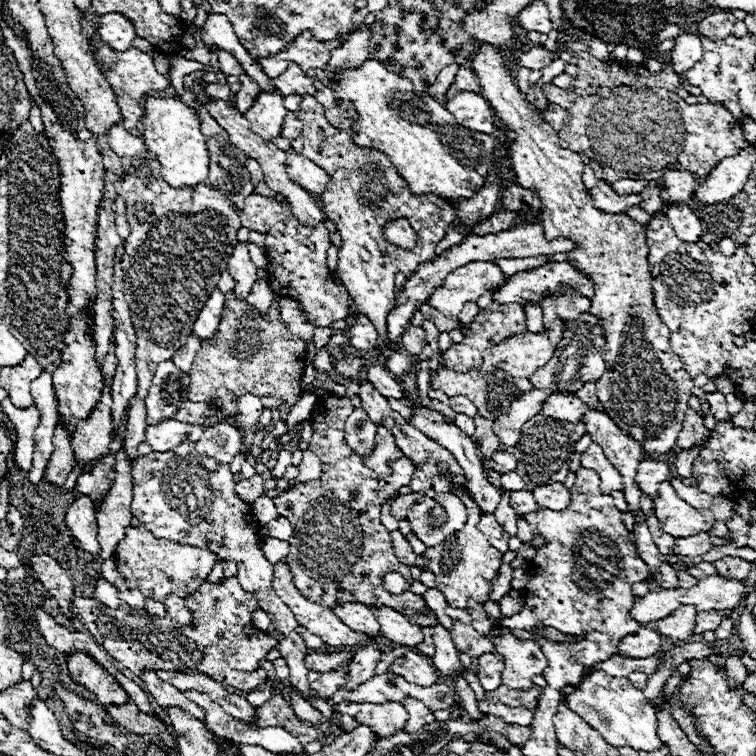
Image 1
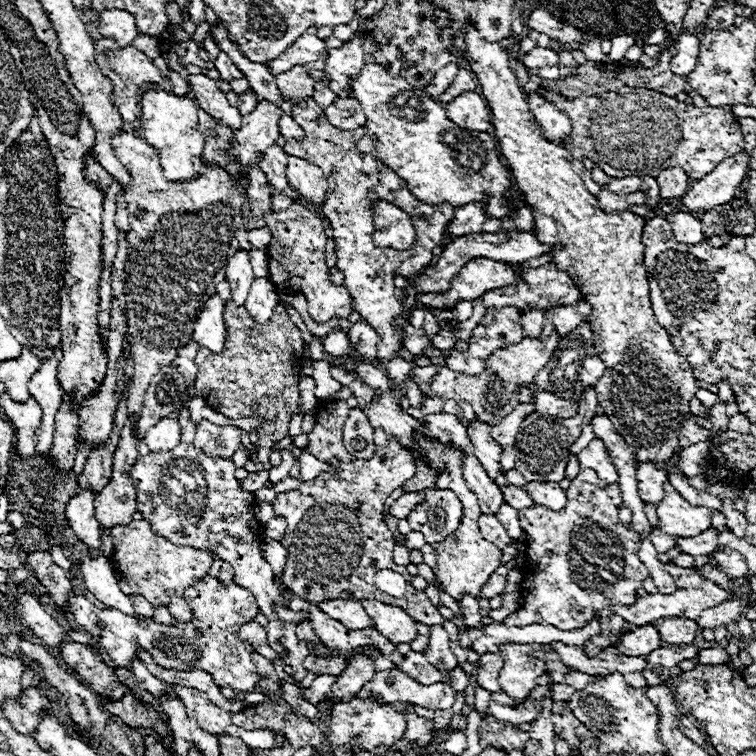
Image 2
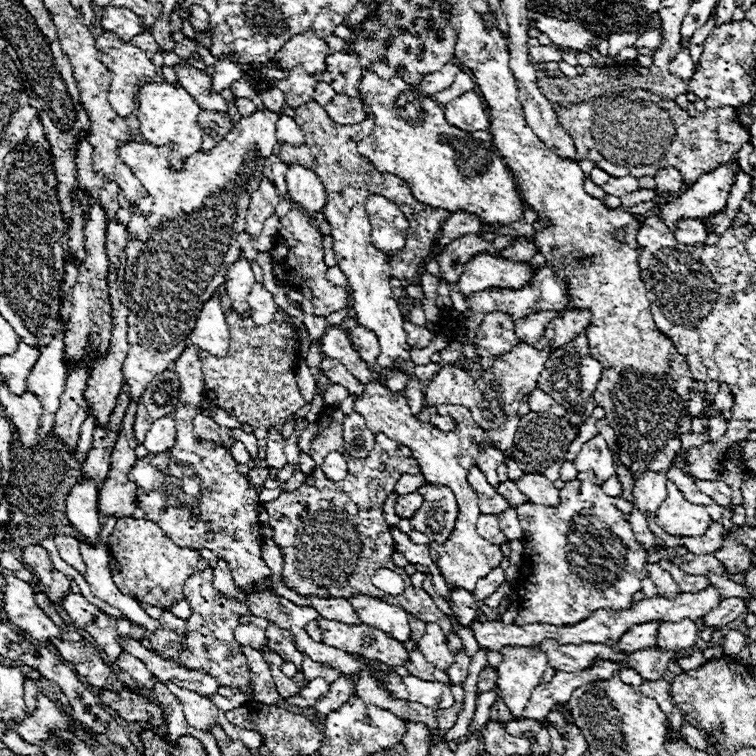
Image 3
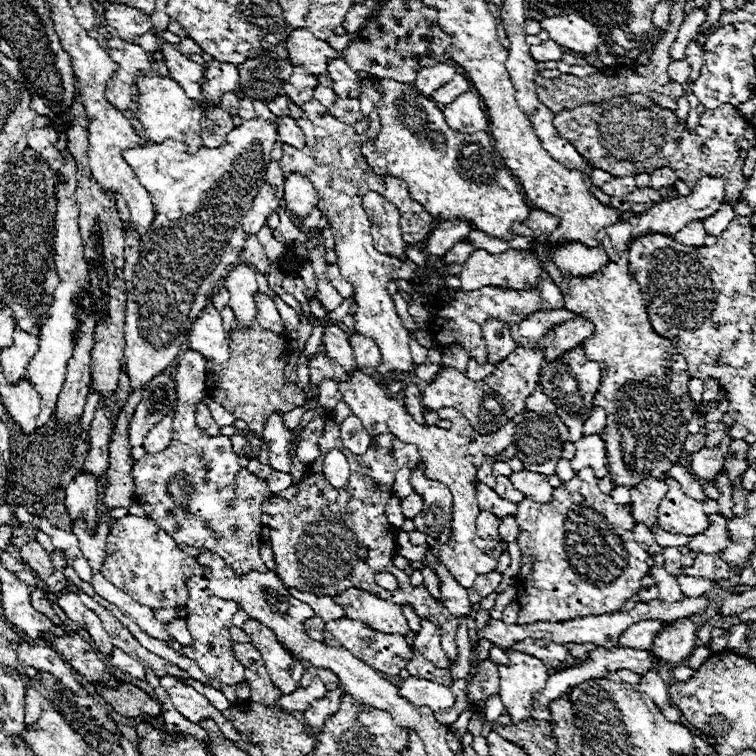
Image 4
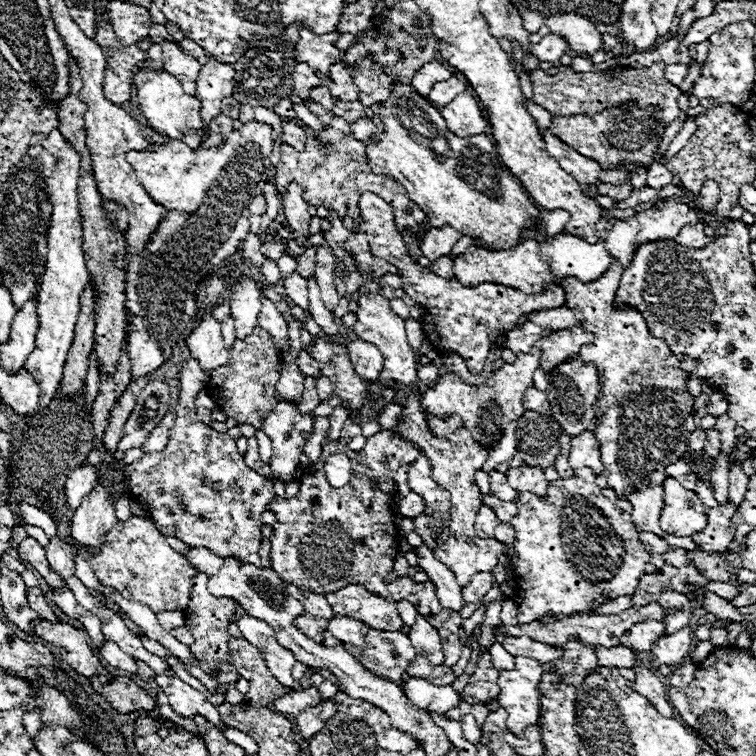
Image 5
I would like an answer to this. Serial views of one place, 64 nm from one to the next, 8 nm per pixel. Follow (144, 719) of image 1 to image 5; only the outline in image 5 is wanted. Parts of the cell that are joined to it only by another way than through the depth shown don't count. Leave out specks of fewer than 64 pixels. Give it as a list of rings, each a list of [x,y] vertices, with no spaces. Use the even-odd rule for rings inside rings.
[[[116,676],[110,684],[98,682],[98,678],[90,680],[94,690],[106,698],[106,702],[120,714],[130,714],[138,710],[154,710],[156,702],[142,690],[136,682],[124,676]]]

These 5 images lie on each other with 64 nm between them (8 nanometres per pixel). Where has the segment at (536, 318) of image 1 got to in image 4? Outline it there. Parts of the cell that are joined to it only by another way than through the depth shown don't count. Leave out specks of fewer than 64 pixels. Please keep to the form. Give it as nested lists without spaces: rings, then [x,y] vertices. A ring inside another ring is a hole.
[[[540,310],[528,318],[524,318],[520,324],[514,324],[512,326],[512,338],[518,342],[518,346],[524,346],[524,348],[534,348],[534,344],[546,336],[548,328],[552,324],[558,324],[558,322],[564,322],[568,320],[572,314],[570,310]]]

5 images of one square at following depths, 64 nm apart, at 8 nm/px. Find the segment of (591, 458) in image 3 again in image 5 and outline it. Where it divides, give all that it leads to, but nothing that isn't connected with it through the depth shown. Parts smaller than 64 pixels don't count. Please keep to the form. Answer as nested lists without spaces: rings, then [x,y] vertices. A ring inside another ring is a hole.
[[[584,430],[580,436],[572,438],[568,462],[574,470],[588,466],[588,468],[594,470],[594,474],[604,472],[604,466],[602,466],[602,460],[600,460],[600,444],[598,444],[598,440],[592,432]]]

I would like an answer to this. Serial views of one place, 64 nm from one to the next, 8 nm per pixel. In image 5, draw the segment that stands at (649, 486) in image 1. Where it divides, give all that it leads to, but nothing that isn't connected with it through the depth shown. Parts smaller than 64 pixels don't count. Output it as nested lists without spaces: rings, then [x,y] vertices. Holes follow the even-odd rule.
[[[646,486],[642,490],[636,490],[628,496],[628,502],[632,504],[632,520],[638,530],[652,532],[656,536],[662,534],[658,520],[664,504],[664,488],[662,486]]]

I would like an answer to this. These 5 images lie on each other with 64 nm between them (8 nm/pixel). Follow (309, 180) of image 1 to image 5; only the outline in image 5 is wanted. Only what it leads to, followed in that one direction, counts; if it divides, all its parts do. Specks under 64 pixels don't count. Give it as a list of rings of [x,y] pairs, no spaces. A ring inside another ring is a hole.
[[[290,182],[286,188],[286,194],[282,196],[282,210],[284,210],[284,224],[290,226],[298,234],[298,242],[304,244],[308,240],[308,204],[302,198],[304,190],[298,182]]]

